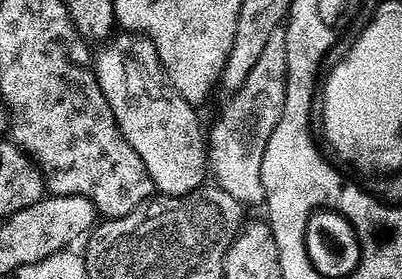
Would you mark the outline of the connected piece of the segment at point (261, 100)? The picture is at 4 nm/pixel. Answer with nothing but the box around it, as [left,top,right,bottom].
[206,29,288,208]

